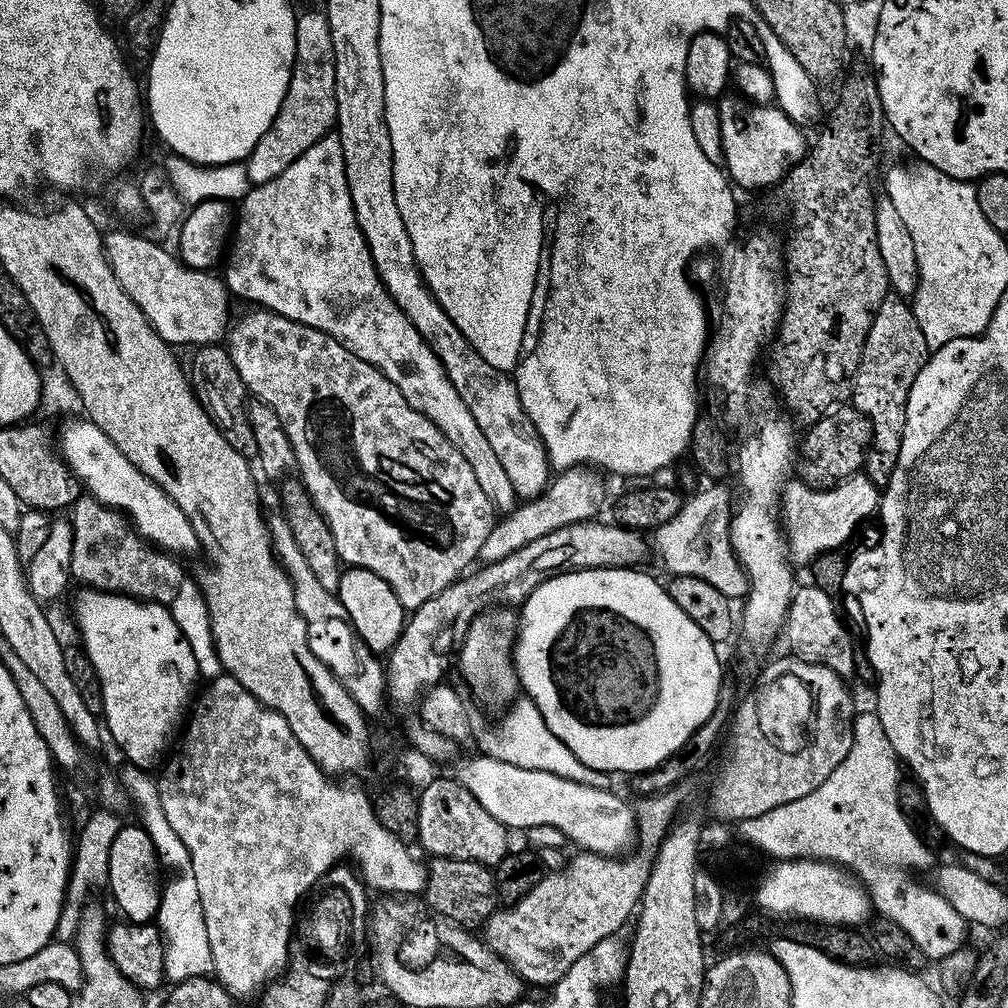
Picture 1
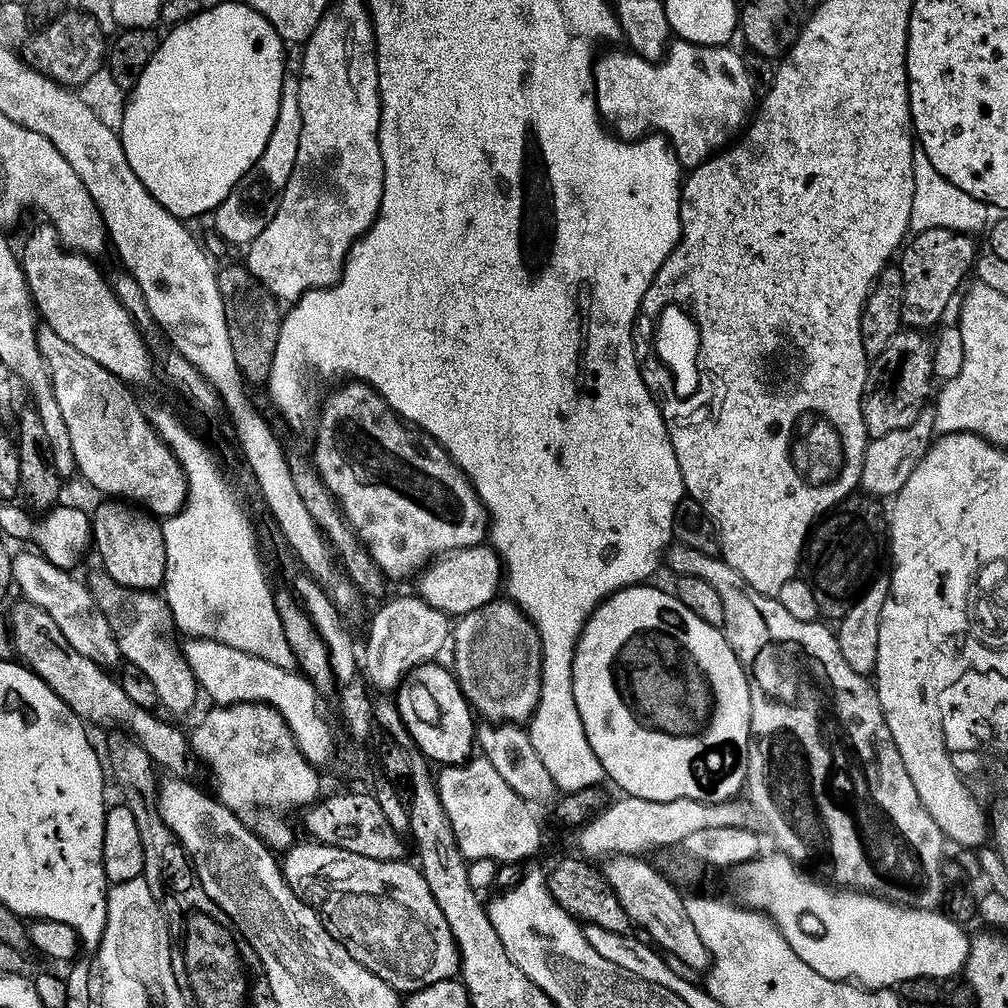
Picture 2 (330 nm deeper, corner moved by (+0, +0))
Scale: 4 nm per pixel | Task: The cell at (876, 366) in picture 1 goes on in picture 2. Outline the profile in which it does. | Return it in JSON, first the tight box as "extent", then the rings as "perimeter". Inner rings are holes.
{"extent":[898,228,978,330],"perimeter":[[[924,228],[903,245],[898,256],[904,283],[901,325],[912,330],[928,330],[931,324],[941,323],[939,320],[943,318],[952,295],[961,291],[964,275],[973,271],[978,255],[975,239],[975,235],[955,232],[952,228]]]}

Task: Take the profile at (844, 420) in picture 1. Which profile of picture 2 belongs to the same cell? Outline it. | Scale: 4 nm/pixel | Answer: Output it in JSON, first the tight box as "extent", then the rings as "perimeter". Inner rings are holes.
{"extent":[860,330,934,437],"perimeter":[[[901,330],[882,350],[882,354],[869,363],[860,409],[869,437],[902,430],[926,410],[934,392],[932,375],[932,340],[920,330]]]}

